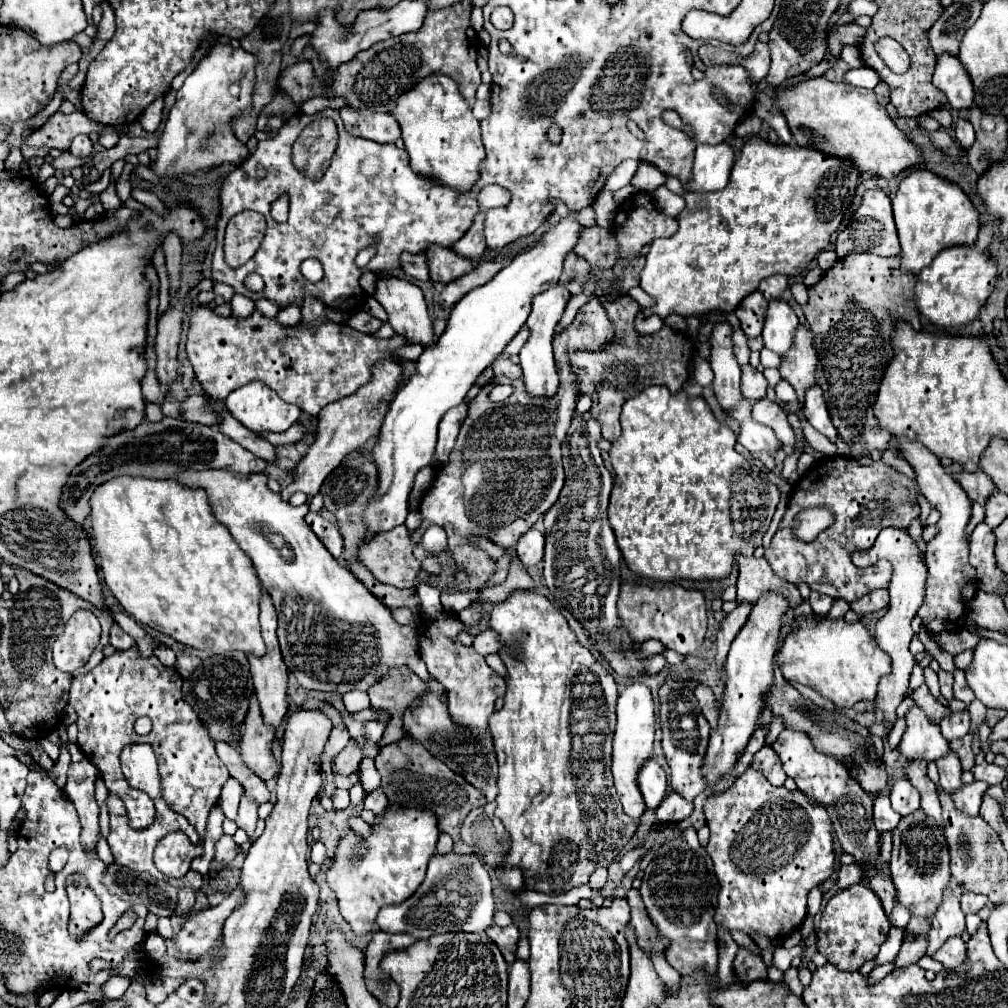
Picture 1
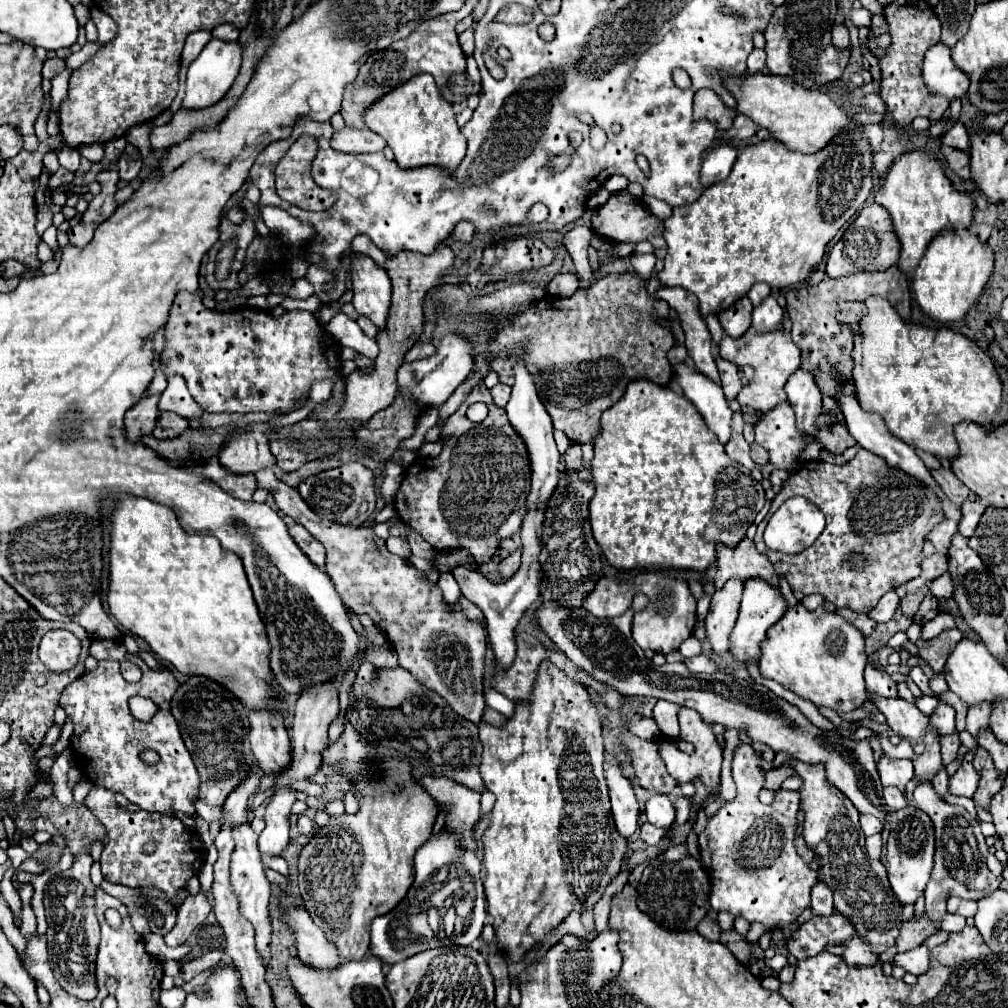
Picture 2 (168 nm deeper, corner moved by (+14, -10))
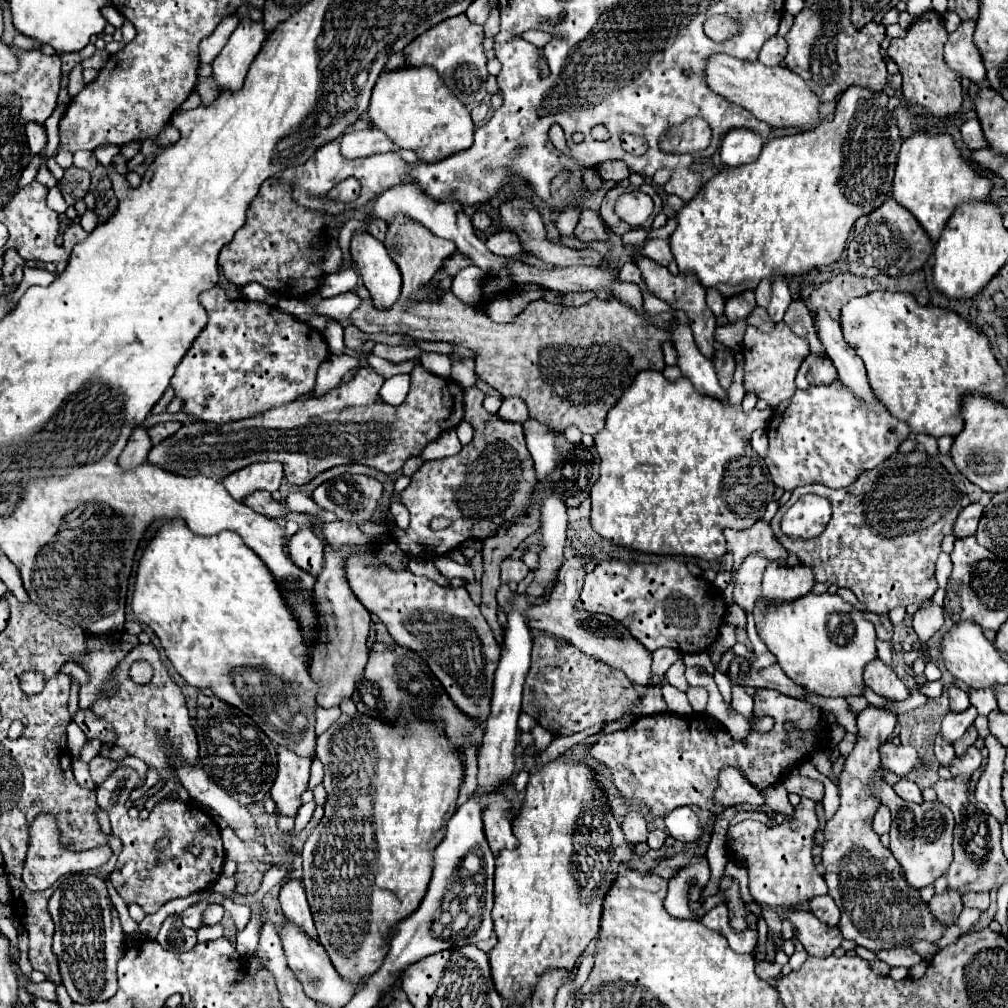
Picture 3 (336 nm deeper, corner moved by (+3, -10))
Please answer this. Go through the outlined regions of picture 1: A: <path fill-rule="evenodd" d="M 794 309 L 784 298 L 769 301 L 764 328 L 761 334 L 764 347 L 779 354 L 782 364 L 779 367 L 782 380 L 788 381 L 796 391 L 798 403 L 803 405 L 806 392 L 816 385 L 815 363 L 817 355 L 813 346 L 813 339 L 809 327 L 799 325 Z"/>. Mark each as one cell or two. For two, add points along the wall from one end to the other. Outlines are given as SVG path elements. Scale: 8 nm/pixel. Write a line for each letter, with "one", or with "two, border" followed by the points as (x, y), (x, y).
A: two, border (798, 324), (796, 333), (793, 336), (793, 344), (788, 351), (780, 356)

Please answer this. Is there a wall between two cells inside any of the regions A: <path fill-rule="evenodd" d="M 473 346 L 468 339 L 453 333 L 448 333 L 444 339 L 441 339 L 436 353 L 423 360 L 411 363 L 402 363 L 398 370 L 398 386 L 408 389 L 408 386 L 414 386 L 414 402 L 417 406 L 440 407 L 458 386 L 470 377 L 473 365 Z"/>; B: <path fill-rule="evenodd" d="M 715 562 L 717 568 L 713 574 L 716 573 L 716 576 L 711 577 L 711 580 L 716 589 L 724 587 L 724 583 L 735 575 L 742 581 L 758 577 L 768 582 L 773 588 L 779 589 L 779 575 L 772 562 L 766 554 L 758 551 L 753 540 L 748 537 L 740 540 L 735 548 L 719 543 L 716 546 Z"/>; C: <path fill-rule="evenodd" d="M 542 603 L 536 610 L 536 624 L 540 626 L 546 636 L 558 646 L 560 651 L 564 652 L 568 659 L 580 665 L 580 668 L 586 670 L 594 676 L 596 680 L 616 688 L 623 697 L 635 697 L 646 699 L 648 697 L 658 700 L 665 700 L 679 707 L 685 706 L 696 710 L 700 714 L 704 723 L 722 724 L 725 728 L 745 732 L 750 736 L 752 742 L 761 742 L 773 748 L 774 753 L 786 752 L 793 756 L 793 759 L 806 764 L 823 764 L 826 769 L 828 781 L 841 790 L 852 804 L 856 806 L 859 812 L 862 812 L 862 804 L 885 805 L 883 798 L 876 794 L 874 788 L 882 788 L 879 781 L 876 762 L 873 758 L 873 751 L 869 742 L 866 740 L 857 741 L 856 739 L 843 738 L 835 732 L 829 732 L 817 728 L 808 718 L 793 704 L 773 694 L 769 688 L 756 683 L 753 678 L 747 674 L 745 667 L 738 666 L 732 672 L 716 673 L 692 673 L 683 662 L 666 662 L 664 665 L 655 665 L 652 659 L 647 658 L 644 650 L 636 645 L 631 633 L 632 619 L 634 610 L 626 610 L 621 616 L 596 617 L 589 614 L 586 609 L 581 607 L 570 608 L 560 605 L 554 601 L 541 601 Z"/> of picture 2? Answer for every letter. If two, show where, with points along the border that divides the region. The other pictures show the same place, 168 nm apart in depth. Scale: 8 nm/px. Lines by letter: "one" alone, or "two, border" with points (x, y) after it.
A: one
B: one
C: one

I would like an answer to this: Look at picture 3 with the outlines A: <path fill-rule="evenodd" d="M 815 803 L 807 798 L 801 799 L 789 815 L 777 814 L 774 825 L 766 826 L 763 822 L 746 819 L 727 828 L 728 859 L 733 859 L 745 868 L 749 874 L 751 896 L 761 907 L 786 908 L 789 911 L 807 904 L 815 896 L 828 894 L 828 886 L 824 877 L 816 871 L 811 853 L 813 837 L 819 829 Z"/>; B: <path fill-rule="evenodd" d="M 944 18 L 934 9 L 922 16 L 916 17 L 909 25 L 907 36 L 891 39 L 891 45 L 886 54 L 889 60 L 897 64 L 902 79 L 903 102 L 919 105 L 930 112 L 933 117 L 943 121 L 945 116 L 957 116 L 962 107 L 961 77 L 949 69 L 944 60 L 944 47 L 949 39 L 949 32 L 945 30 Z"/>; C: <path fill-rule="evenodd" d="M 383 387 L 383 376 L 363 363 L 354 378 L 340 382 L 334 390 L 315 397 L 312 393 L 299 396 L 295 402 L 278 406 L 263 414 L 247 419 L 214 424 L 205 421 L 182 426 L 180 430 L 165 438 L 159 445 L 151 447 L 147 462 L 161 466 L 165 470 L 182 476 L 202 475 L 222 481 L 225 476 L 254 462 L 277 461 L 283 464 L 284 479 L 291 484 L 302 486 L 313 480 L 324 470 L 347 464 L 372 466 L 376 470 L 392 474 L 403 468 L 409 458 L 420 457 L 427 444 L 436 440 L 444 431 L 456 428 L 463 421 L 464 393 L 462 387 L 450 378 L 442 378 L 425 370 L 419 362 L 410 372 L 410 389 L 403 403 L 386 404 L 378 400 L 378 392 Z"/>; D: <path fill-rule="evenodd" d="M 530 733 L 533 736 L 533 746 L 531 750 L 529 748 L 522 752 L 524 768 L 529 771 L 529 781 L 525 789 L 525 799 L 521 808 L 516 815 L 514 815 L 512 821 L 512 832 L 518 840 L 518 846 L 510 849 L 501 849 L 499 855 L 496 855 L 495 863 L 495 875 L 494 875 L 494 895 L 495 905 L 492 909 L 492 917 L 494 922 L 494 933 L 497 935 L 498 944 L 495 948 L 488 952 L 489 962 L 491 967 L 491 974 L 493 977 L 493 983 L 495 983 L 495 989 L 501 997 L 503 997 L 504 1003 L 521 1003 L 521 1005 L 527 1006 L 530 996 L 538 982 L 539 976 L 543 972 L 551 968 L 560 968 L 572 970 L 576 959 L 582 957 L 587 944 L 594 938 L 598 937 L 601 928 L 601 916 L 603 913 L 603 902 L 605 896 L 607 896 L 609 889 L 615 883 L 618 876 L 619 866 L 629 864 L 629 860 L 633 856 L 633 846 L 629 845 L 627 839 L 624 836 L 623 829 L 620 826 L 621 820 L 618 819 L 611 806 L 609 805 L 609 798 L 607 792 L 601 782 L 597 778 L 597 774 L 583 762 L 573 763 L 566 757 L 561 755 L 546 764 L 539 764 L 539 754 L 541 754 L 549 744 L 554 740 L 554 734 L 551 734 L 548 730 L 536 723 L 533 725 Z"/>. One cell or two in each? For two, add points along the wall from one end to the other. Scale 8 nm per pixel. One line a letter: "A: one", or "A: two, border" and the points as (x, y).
A: one
B: one
C: one
D: one

